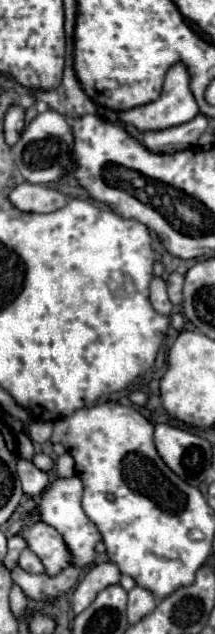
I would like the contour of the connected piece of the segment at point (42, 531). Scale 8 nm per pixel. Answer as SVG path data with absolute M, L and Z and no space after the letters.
M35 522L31 526L25 526L21 538L27 542L27 548L39 556L49 576L63 570L71 560L67 546L63 544L63 538L49 524Z

